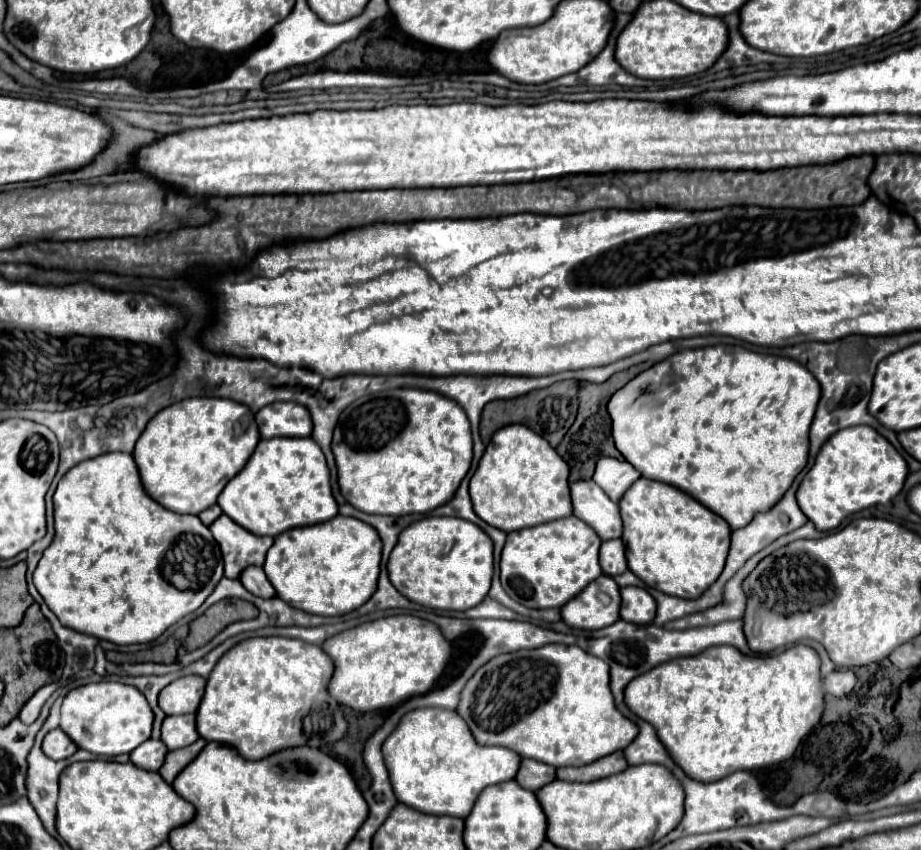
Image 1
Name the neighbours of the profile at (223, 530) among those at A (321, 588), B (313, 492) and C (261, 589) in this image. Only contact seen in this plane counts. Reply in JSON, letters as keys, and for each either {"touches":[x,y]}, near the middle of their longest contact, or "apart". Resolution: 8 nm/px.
{"A":{"touches":[267,551]},"B":{"touches":[245,528]},"C":{"touches":[248,566]}}

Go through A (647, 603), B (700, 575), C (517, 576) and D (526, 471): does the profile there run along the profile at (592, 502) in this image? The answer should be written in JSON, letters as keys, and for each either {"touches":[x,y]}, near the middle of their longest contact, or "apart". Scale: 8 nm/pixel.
{"A":"apart","B":{"touches":[621,520]},"C":{"touches":[588,525]},"D":{"touches":[570,498]}}

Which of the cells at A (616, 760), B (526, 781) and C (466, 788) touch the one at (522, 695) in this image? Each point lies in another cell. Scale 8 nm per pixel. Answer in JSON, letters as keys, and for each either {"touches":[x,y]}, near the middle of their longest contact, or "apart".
{"A":{"touches":[590,762]},"B":{"touches":[540,761]},"C":{"touches":[482,744]}}

